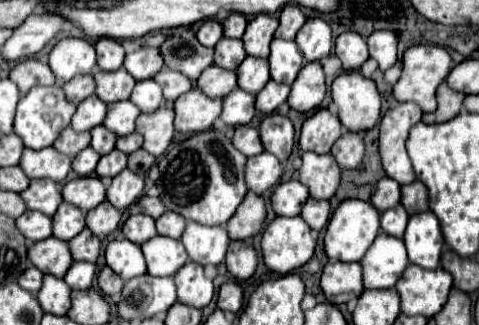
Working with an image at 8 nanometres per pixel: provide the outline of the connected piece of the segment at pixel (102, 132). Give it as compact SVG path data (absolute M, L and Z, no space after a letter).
M98 125L90 133L92 133L92 143L90 145L92 145L94 151L98 151L100 155L106 155L106 153L110 153L114 149L116 135L112 131L106 131L106 127Z

